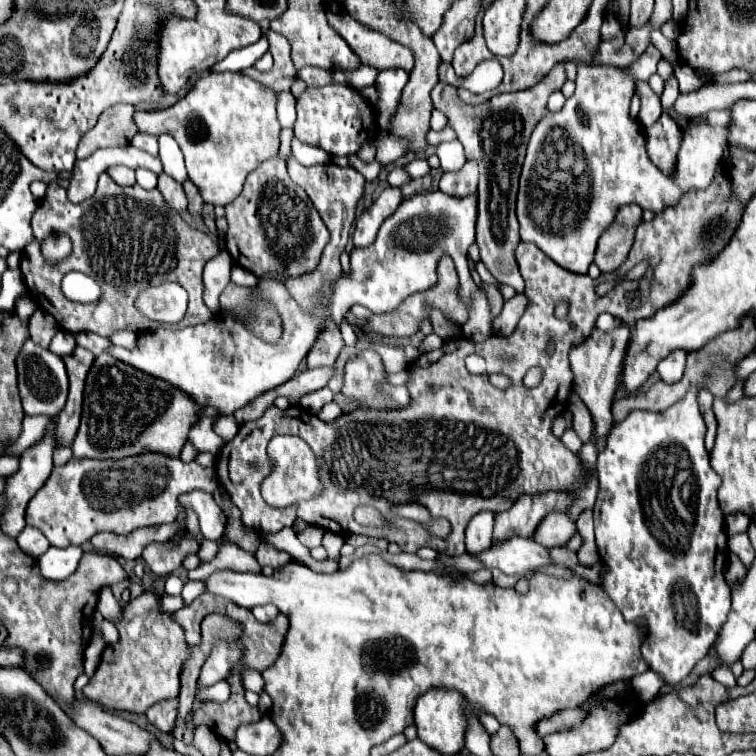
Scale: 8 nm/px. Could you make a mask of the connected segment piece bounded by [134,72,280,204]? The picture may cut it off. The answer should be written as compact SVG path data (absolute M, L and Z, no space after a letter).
M240 72L200 76L194 88L174 106L152 112L134 112L140 132L168 132L180 144L188 178L198 186L204 202L228 204L244 186L248 172L278 154L280 124L276 118L276 92Z

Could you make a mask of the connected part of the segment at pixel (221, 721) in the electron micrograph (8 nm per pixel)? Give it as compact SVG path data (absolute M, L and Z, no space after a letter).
M232 674L228 678L228 682L232 688L228 702L224 702L224 704L206 702L202 708L196 710L194 724L196 726L206 724L216 736L230 738L230 742L232 742L238 724L258 722L258 718L262 718L262 714L258 712L258 708L250 706L244 700L244 686L242 686L242 680L238 678L238 674Z

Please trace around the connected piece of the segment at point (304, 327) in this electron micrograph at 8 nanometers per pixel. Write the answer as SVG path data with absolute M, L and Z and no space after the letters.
M424 192L424 194L416 194L408 200L404 200L400 204L400 208L380 226L376 240L364 248L364 250L352 250L349 253L344 249L340 255L342 263L342 276L338 276L332 284L332 296L328 298L324 292L316 294L316 302L310 310L304 310L290 294L288 290L280 284L280 282L272 282L272 280L262 280L258 282L258 296L260 298L268 298L270 302L276 304L280 316L282 316L282 324L284 324L284 334L276 344L268 344L260 338L256 338L238 318L230 316L230 314L222 314L218 312L214 322L208 324L198 324L192 328L180 328L180 330L170 330L170 328L156 328L148 334L140 336L140 342L136 348L126 350L126 348L110 348L110 354L154 378L162 378L166 382L170 382L172 386L176 386L178 390L182 390L184 394L188 394L198 406L202 408L216 408L220 416L228 416L234 410L246 406L250 400L254 400L256 396L264 394L266 390L272 390L280 384L284 384L286 380L290 380L294 376L294 372L298 370L300 362L308 356L310 348L314 346L314 342L318 340L320 332L324 330L324 324L328 320L332 320L336 326L340 326L340 322L344 320L344 314L348 312L350 306L354 304L362 304L366 308L370 308L374 314L382 314L382 312L390 312L396 310L398 304L408 298L414 292L422 292L428 290L430 286L436 284L436 262L438 258L448 252L456 264L459 277L459 294L461 300L468 306L469 318L464 324L464 334L466 338L474 338L474 342L482 342L491 336L491 328L493 317L486 296L474 280L470 276L470 268L468 268L468 248L474 242L474 218L476 218L476 206L474 206L474 196L470 198L450 198L448 194L442 192Z

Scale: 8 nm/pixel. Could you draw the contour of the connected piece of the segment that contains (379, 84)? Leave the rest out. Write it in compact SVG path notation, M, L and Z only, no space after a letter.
M392 68L392 70L382 70L376 78L376 88L380 90L380 100L376 104L376 122L386 128L386 118L390 116L390 110L394 110L400 92L404 84L408 82L408 72L402 68Z

